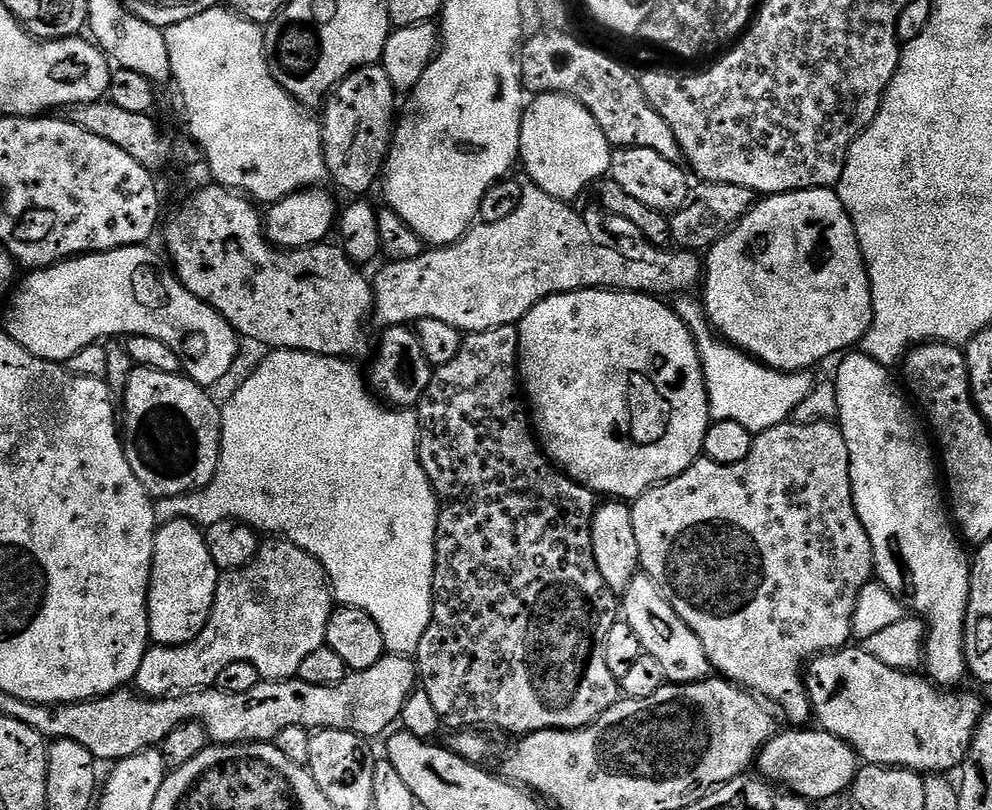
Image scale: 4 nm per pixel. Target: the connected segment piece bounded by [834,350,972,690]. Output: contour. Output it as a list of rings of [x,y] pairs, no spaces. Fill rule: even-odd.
[[[856,350],[851,354],[845,355],[843,359],[844,358],[845,360],[837,366],[836,377],[834,377],[836,393],[838,394],[838,406],[836,407],[836,411],[838,413],[840,432],[846,438],[846,450],[850,454],[852,501],[856,507],[858,518],[862,522],[862,526],[870,538],[870,546],[874,554],[874,562],[876,563],[874,576],[879,583],[883,584],[885,588],[889,588],[890,591],[895,594],[896,599],[903,603],[905,609],[911,610],[924,621],[926,625],[926,639],[924,642],[923,671],[926,673],[927,679],[931,680],[933,684],[948,690],[953,686],[959,685],[956,683],[962,678],[965,679],[968,671],[968,663],[964,660],[964,623],[966,622],[966,606],[970,598],[970,570],[972,569],[970,556],[969,553],[964,553],[965,545],[962,543],[961,537],[954,527],[954,521],[950,515],[949,509],[946,507],[946,492],[942,487],[942,476],[938,471],[938,460],[934,455],[933,441],[930,439],[925,425],[921,423],[921,421],[920,425],[919,422],[916,421],[915,414],[908,409],[910,400],[906,395],[905,389],[901,387],[899,383],[896,385],[895,382],[888,377],[889,369],[885,367],[885,365],[878,363],[873,356],[866,356],[863,351]]]

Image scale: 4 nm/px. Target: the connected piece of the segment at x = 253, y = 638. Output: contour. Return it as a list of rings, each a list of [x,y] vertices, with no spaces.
[[[283,538],[265,539],[256,557],[245,568],[221,575],[216,584],[216,597],[208,624],[198,638],[177,648],[149,647],[142,658],[142,666],[138,666],[135,691],[149,698],[163,698],[175,692],[183,694],[210,688],[230,662],[250,662],[265,681],[291,680],[296,676],[298,666],[302,666],[313,650],[325,647],[326,626],[333,611],[332,583],[318,558]]]

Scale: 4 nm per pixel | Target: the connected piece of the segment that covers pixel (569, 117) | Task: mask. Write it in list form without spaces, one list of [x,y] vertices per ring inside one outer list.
[[[541,92],[533,100],[536,101],[533,104],[531,101],[525,107],[522,118],[519,163],[522,168],[524,164],[525,170],[528,171],[527,179],[534,181],[542,190],[546,190],[546,194],[565,202],[575,201],[575,196],[582,195],[584,188],[590,187],[592,183],[595,185],[601,178],[609,175],[608,167],[614,149],[609,144],[606,134],[602,134],[590,110],[583,108],[575,96],[565,96],[563,92]]]

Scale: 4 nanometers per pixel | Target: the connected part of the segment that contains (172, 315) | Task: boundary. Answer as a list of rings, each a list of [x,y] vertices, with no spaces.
[[[137,246],[115,248],[109,252],[89,252],[60,264],[51,264],[49,268],[29,271],[28,277],[25,280],[23,277],[13,287],[6,301],[8,309],[4,312],[3,331],[30,354],[57,362],[67,362],[84,348],[103,341],[103,336],[158,338],[158,342],[166,342],[166,346],[178,354],[183,375],[195,384],[211,389],[212,384],[226,379],[236,364],[241,344],[238,333],[232,329],[230,322],[226,322],[226,318],[222,318],[222,314],[218,314],[218,310],[190,294],[166,263],[165,257],[150,249],[148,246]]]

